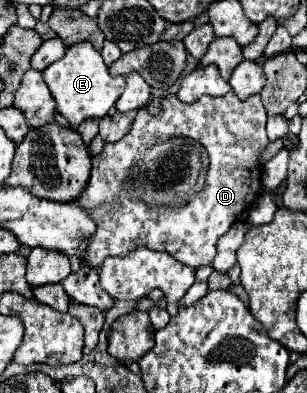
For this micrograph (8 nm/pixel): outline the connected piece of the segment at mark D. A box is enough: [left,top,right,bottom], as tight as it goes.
[75,92,269,268]

